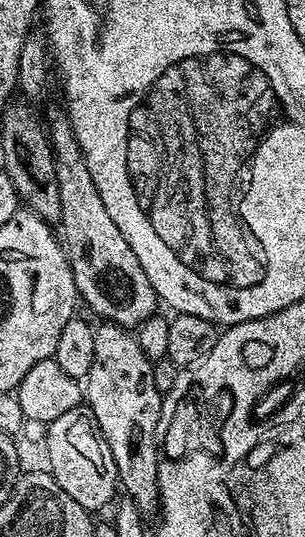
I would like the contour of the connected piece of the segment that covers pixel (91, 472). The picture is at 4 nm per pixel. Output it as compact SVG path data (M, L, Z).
M79 407L60 415L60 419L49 422L46 433L46 457L50 460L48 472L80 507L87 511L102 509L110 500L115 500L114 492L119 492L118 472L108 451L108 443L96 423L96 415L88 407Z

